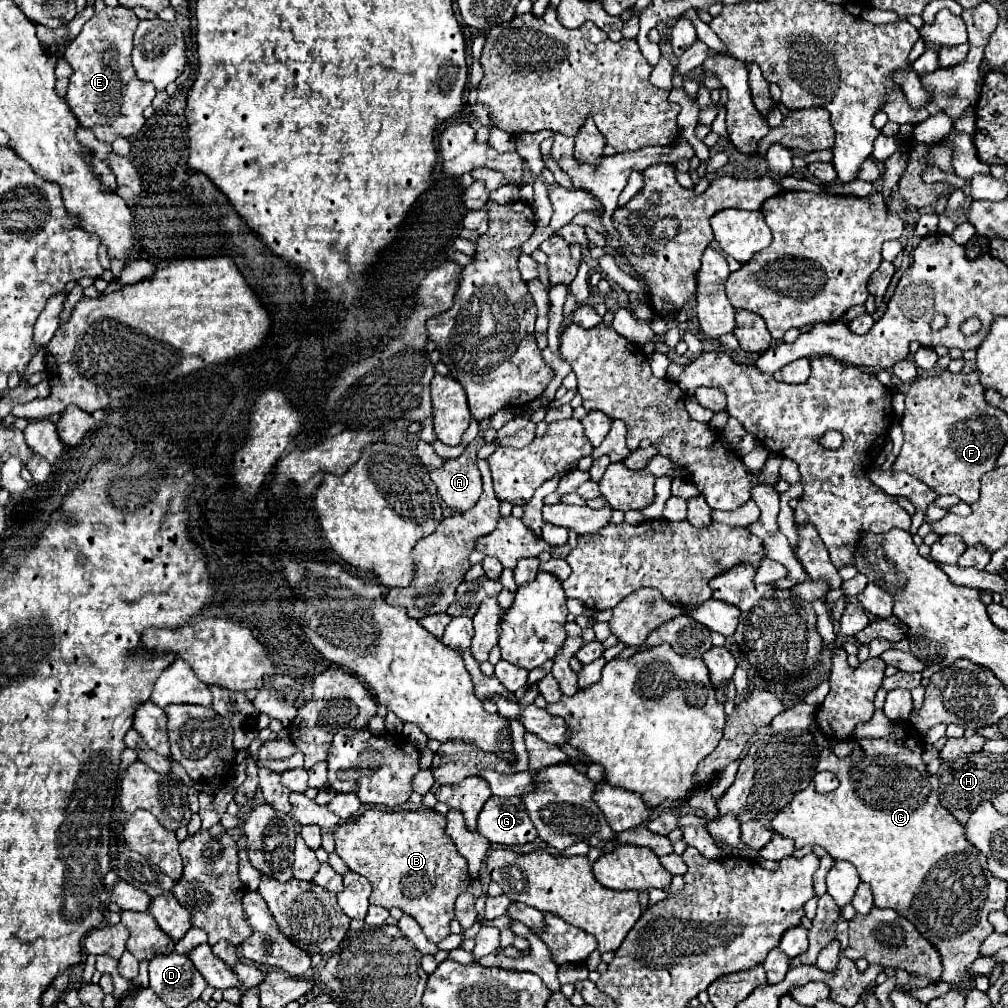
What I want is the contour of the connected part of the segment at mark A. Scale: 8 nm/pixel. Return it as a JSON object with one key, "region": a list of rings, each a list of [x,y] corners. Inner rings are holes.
{"region":[[[482,431],[458,459],[448,459],[442,469],[432,469],[430,477],[438,487],[442,501],[452,511],[468,511],[482,495],[482,477],[476,467],[478,449],[496,439],[496,431]]]}

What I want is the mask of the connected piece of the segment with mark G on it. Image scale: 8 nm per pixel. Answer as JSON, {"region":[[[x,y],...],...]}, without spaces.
{"region":[[[492,795],[478,815],[476,831],[500,845],[524,845],[538,837],[520,797],[500,799]]]}

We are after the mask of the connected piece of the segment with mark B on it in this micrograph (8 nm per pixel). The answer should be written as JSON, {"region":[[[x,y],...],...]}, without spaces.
{"region":[[[368,809],[354,821],[338,825],[334,831],[336,853],[344,859],[350,871],[370,881],[370,903],[386,909],[402,909],[418,921],[424,935],[434,943],[440,943],[450,935],[456,897],[470,885],[468,863],[444,835],[444,827],[446,817],[432,809]]]}

